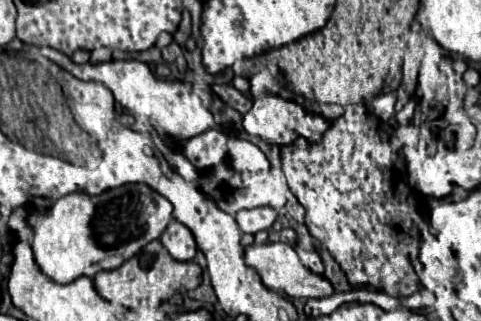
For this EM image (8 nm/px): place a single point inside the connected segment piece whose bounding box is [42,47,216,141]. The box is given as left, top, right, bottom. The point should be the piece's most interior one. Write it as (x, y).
(173, 105)

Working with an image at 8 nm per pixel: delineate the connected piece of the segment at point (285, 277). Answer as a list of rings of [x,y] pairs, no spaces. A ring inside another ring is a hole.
[[[292,243],[248,245],[248,247],[244,247],[244,263],[260,275],[264,287],[274,289],[274,291],[282,291],[288,297],[304,297],[304,299],[310,299],[310,297],[326,297],[326,295],[332,295],[334,293],[332,285],[324,277],[314,275],[312,271],[308,271],[300,263],[300,259],[298,259]]]

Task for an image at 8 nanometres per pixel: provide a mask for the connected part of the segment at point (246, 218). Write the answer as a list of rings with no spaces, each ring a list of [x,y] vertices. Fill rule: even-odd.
[[[258,207],[258,209],[248,209],[248,211],[238,211],[236,213],[236,223],[242,233],[258,233],[262,229],[270,229],[272,223],[276,221],[278,213],[270,207]]]

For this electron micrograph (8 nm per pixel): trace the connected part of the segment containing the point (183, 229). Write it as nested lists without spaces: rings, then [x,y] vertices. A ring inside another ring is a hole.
[[[170,221],[160,241],[166,247],[166,251],[172,255],[172,259],[176,261],[192,261],[198,251],[190,229],[186,225],[180,225],[178,221]]]

